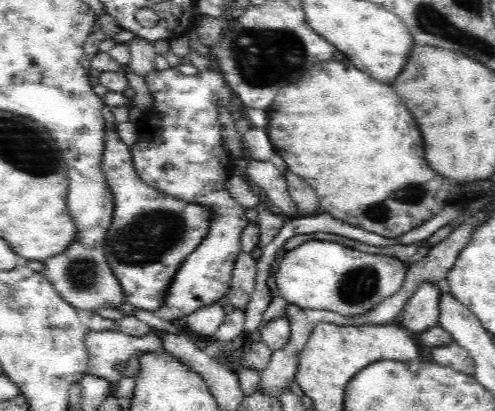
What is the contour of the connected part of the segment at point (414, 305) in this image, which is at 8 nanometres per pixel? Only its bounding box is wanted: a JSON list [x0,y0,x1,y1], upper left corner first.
[398,281,443,336]

